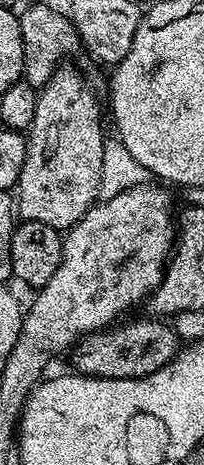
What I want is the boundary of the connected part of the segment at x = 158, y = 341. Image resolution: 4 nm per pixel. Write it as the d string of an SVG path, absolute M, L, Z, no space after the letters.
M141 317L138 321L129 321L126 325L114 324L112 327L86 333L72 346L73 365L78 374L103 379L131 379L146 377L159 367L173 360L179 352L179 338L172 324L164 320L152 321Z

